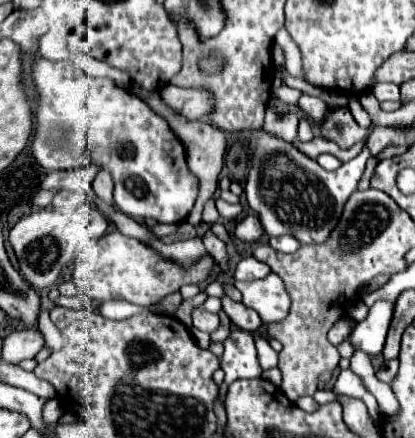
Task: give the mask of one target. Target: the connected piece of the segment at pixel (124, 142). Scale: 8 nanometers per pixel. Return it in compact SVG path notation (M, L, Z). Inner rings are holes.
M39 58L39 60L33 64L31 76L33 76L33 80L35 80L35 84L37 84L37 90L39 90L37 108L35 108L35 112L37 112L37 130L35 130L35 140L33 140L31 152L33 152L35 160L37 160L43 168L47 168L47 170L69 170L69 168L75 168L75 160L85 160L85 144L89 144L89 160L93 160L93 164L99 164L101 168L109 170L111 176L113 176L113 182L115 182L113 204L115 204L115 208L119 208L119 212L127 214L129 218L133 218L133 220L137 220L137 222L143 222L143 220L147 220L147 218L153 218L153 220L157 220L157 222L161 222L161 224L179 224L179 222L183 222L183 220L189 216L189 212L191 212L191 208L193 208L193 204L195 204L195 198L197 198L197 180L193 178L193 174L191 174L189 168L187 168L185 148L181 146L181 140L173 134L173 130L169 128L169 124L167 124L161 116L157 116L141 98L133 96L131 92L125 92L123 88L117 88L117 86L115 86L111 80L107 80L107 78L91 78L91 76L87 76L87 74L81 74L81 72L73 70L73 66L71 66L69 62L49 62L49 60L45 60L45 58Z

